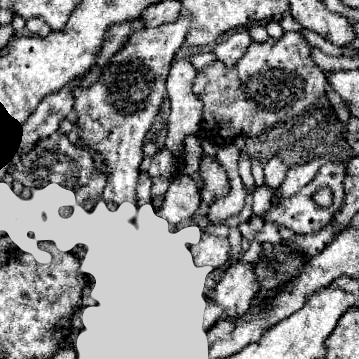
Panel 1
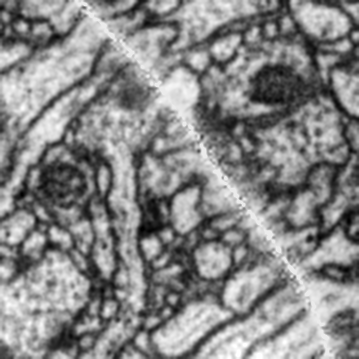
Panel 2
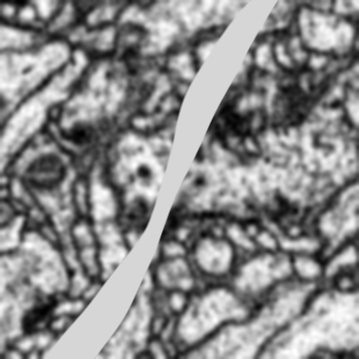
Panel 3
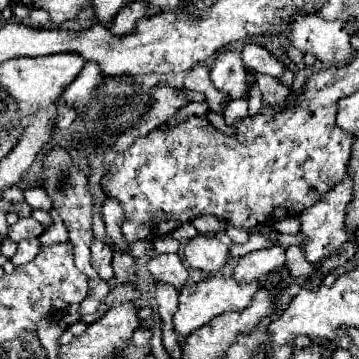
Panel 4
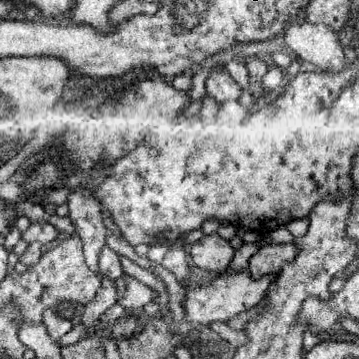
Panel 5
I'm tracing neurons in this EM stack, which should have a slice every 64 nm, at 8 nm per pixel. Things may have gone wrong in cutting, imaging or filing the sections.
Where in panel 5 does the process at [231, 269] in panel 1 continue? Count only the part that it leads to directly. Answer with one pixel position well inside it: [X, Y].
[268, 260]

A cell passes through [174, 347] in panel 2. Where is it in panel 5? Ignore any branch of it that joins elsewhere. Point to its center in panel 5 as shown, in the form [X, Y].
[233, 293]

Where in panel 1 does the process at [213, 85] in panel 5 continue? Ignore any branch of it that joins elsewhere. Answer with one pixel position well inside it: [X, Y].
[228, 52]

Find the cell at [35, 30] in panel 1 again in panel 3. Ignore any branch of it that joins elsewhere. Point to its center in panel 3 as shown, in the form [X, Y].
[28, 16]

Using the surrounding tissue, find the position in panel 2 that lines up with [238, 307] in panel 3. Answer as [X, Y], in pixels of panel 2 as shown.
[231, 308]

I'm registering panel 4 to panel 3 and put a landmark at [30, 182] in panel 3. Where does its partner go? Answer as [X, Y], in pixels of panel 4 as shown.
[48, 192]

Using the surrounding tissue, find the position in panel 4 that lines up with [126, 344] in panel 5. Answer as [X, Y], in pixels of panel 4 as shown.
[117, 344]

